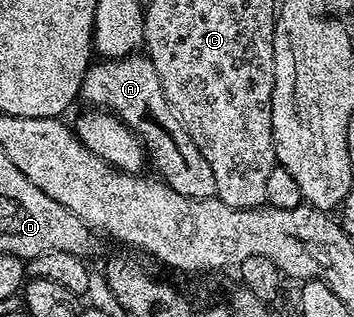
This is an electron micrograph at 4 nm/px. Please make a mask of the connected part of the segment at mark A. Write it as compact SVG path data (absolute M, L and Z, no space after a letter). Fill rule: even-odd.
M135 53L123 55L121 59L103 59L91 62L82 82L81 98L87 99L94 109L109 111L125 123L142 141L148 163L155 167L157 178L166 183L176 193L193 199L212 199L216 196L216 177L212 165L204 161L202 151L188 137L184 125L172 113L156 77L156 65L152 65L149 55Z

